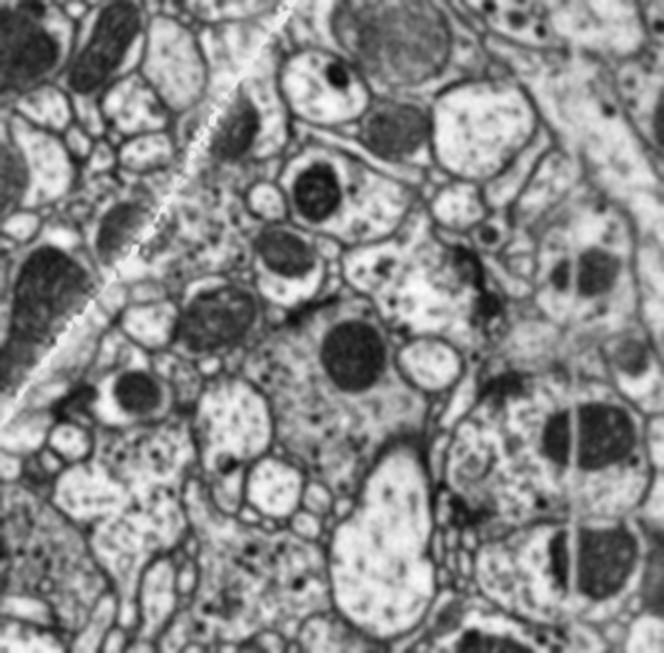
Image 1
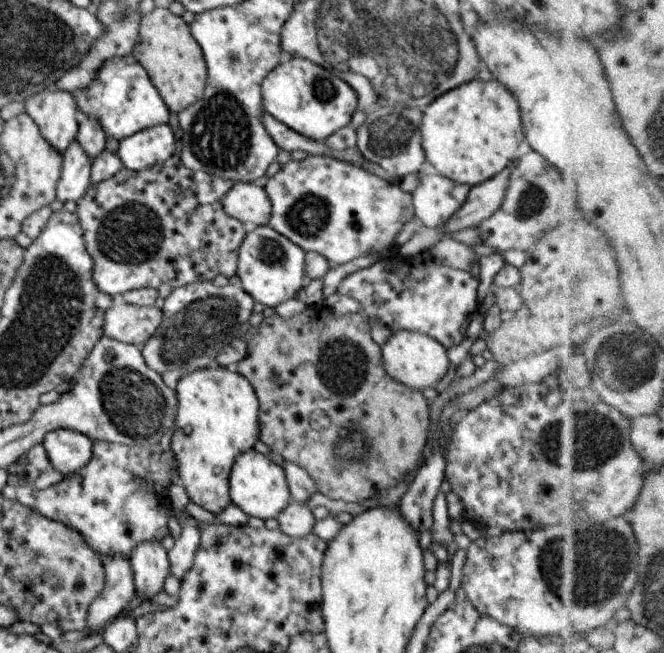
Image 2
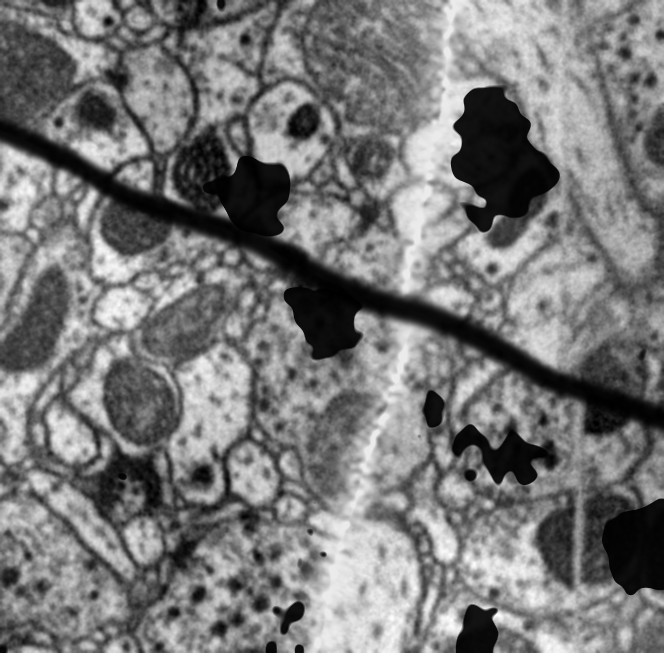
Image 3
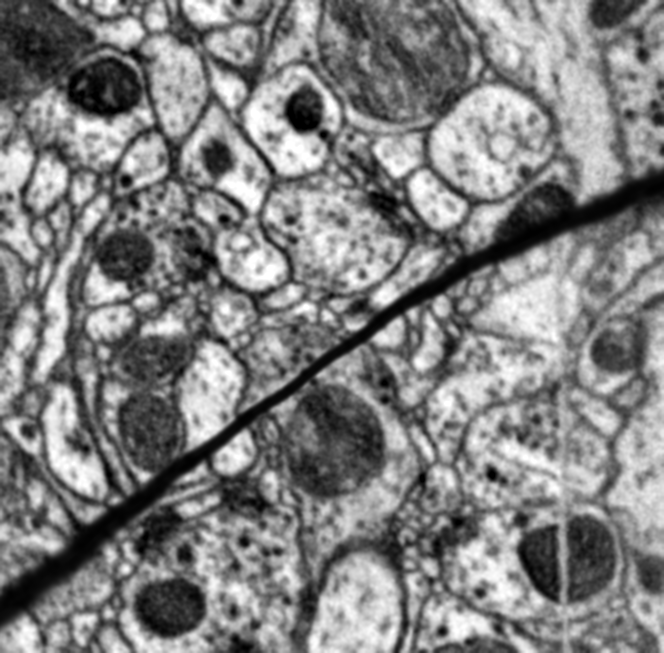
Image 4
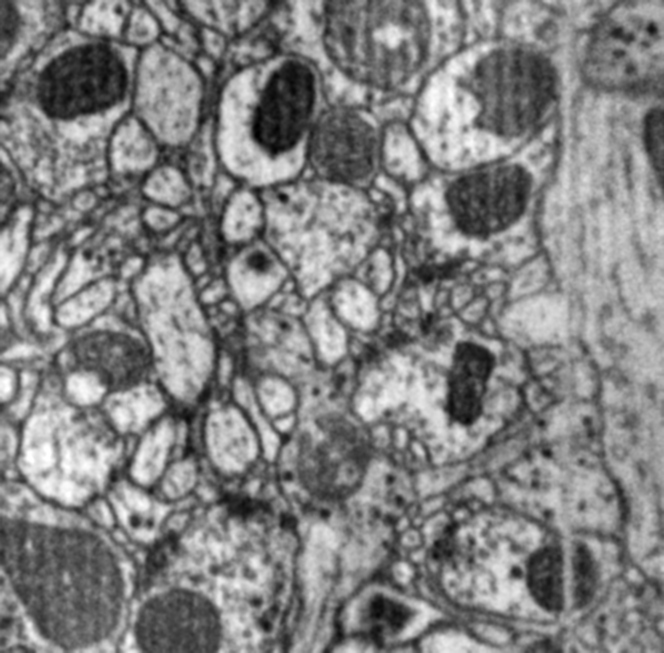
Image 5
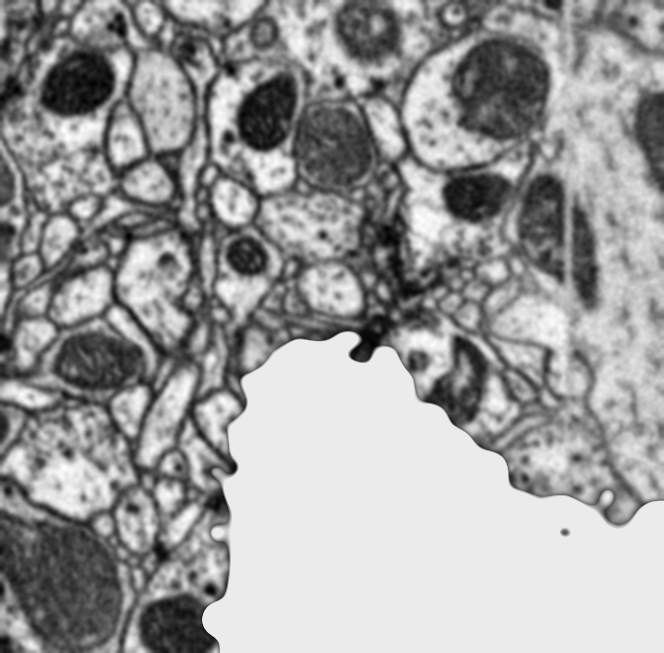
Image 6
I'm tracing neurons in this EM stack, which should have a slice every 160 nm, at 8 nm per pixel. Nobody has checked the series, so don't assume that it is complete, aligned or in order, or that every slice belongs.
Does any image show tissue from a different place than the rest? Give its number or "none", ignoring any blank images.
none

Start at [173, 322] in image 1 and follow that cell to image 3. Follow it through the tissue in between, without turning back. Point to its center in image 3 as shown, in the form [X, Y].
[123, 309]

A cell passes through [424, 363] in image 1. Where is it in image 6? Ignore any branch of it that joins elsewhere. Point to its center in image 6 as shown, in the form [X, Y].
[335, 289]

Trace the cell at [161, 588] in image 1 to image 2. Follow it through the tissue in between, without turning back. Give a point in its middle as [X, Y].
[150, 562]

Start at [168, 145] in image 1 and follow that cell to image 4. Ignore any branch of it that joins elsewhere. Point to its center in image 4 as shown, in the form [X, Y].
[146, 163]

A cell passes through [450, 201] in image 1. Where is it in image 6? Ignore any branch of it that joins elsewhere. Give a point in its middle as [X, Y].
[383, 119]

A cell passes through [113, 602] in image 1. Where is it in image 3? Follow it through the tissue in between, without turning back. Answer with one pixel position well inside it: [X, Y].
[81, 511]

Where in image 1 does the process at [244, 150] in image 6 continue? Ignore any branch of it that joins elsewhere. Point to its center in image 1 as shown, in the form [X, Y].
[320, 88]

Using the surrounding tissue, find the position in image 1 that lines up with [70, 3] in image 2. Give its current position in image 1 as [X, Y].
[65, 10]

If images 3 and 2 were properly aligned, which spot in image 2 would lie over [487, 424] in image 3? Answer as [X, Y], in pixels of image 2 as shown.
[476, 453]

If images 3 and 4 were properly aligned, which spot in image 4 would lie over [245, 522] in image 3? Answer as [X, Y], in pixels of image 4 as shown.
[232, 508]

